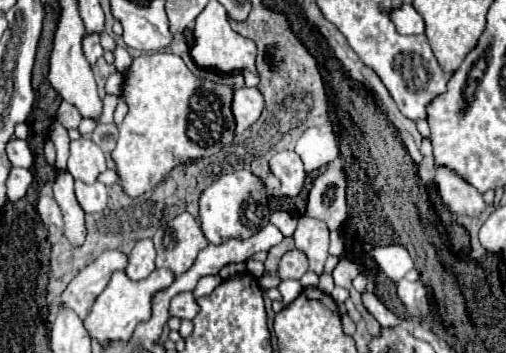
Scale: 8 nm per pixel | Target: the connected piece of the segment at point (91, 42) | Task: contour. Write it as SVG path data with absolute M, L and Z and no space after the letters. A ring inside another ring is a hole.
M99 35L97 37L85 37L85 41L83 41L83 53L85 53L85 59L89 61L89 65L93 67L95 61L103 55L103 47L99 45Z

